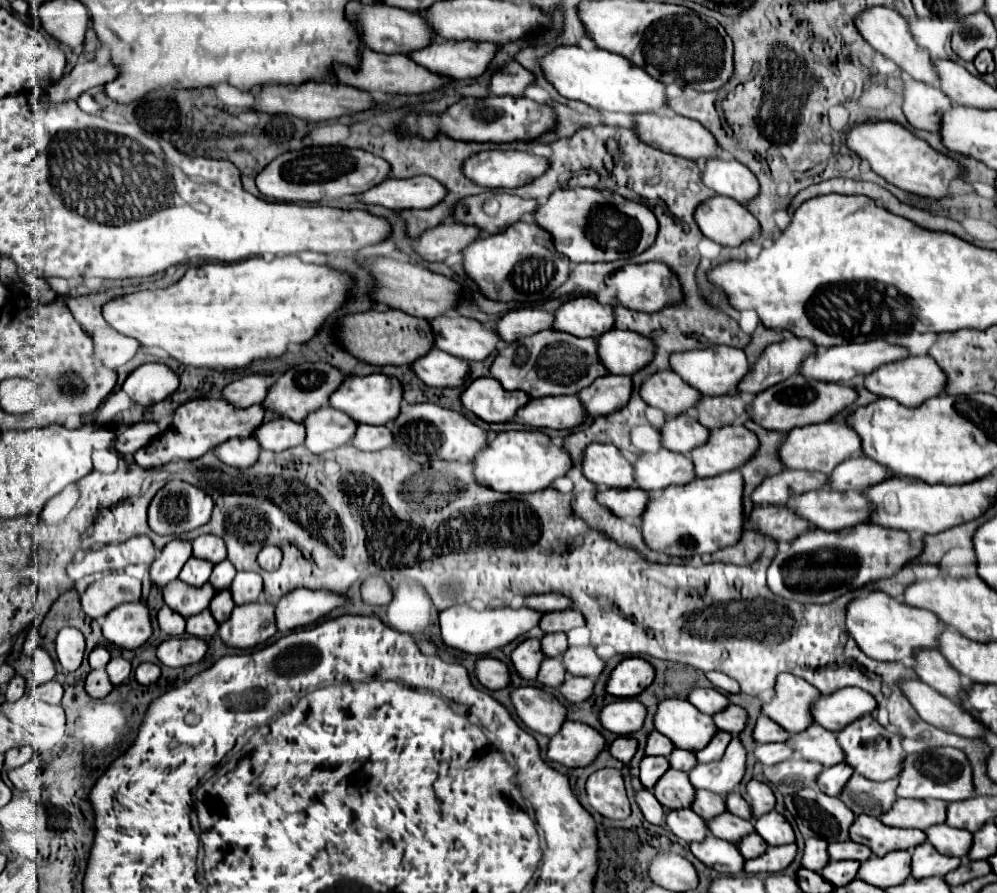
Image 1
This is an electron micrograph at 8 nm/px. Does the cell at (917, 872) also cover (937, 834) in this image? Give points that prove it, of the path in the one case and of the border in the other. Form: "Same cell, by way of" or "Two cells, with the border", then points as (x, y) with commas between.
Two cells, with the border (927, 840), (928, 843), (931, 843), (936, 848), (936, 851), (939, 851), (942, 855), (947, 855), (950, 857), (959, 857), (962, 861)

